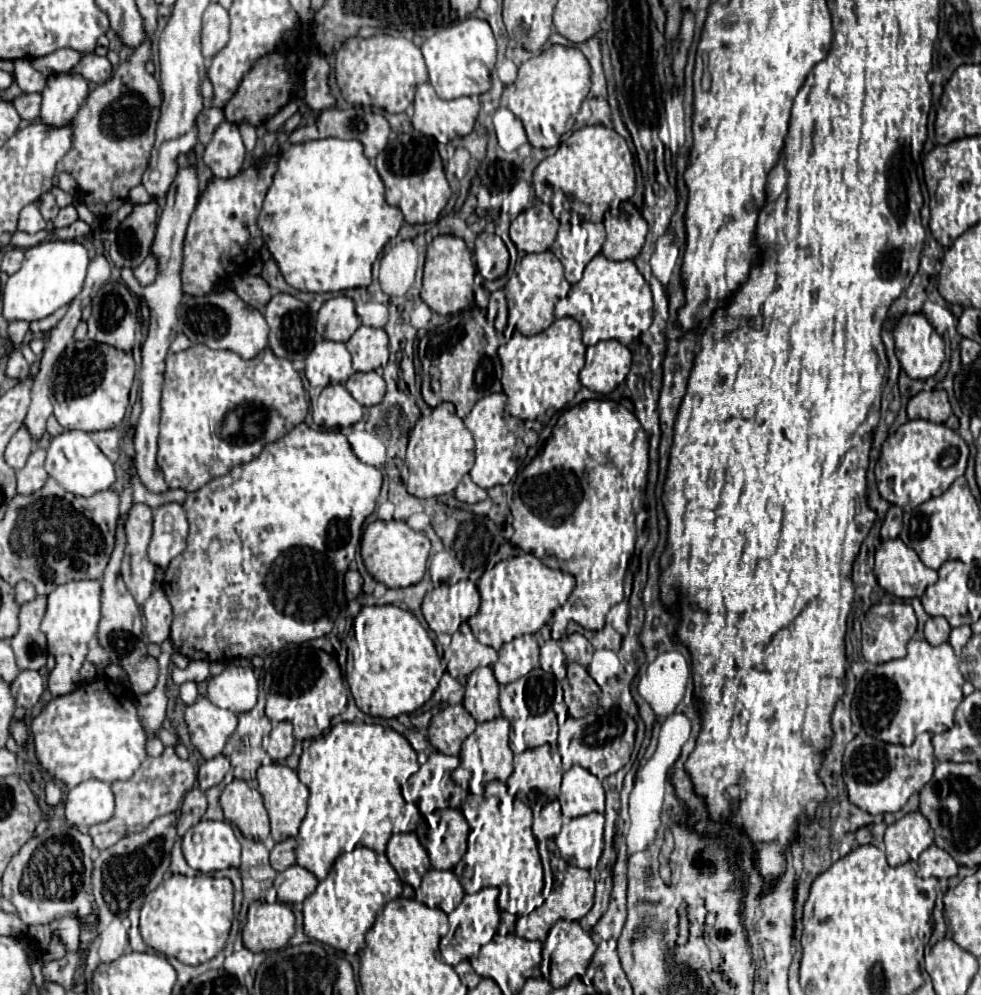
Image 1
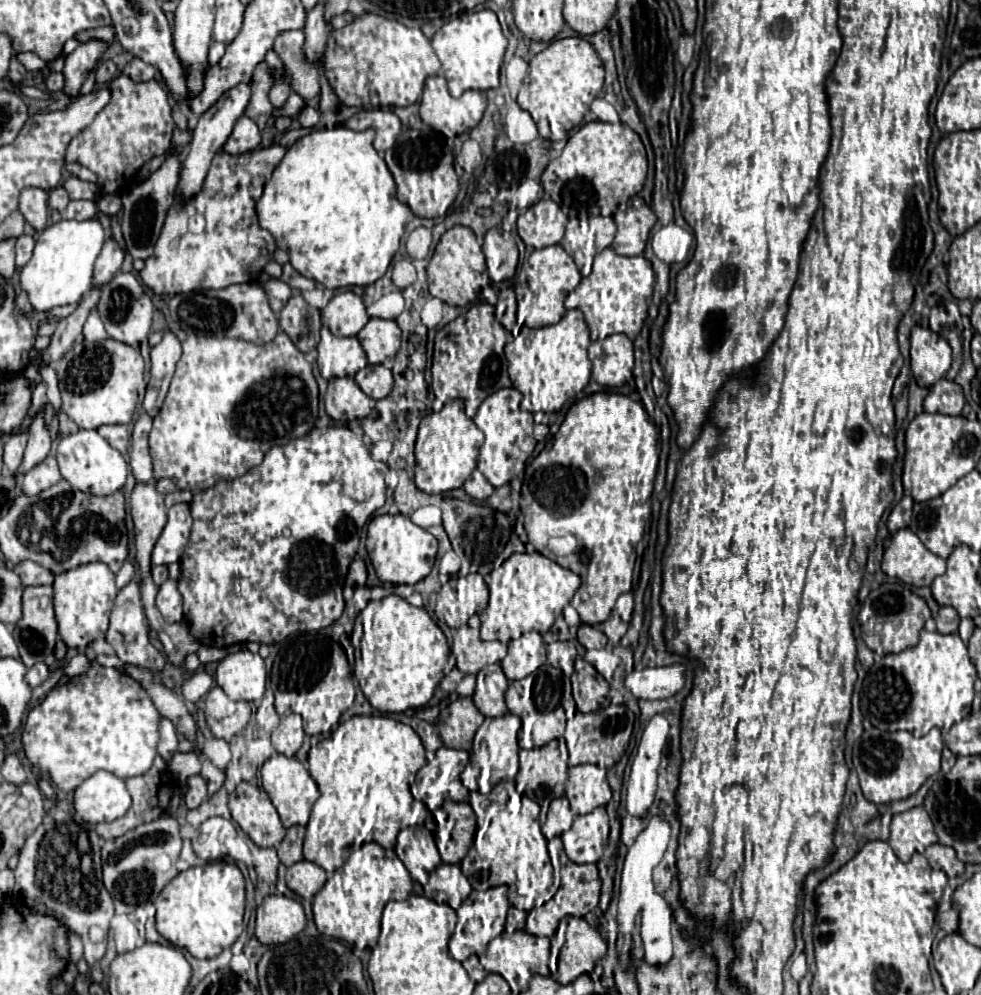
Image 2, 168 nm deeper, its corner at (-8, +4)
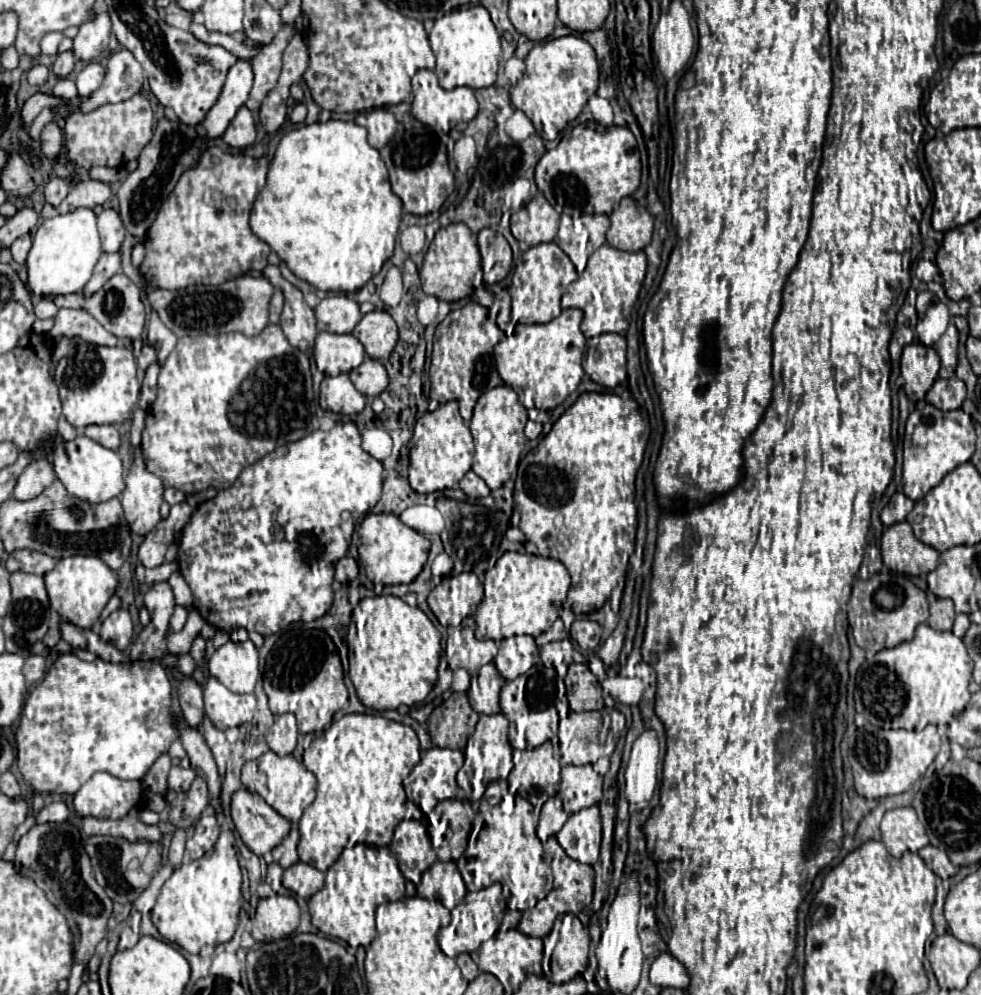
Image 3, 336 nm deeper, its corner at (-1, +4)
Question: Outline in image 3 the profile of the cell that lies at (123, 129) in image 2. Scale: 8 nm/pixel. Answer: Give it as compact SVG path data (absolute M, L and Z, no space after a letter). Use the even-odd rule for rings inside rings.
M135 94L119 104L105 104L89 114L71 114L63 128L65 132L65 160L85 170L93 166L123 168L129 160L139 158L141 150L151 142L155 130L155 116L149 100Z

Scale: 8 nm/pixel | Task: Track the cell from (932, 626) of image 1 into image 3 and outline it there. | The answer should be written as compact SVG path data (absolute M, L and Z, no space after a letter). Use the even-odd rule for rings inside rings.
M935 600L931 602L931 616L927 624L935 630L951 630L955 620L955 610L951 600Z

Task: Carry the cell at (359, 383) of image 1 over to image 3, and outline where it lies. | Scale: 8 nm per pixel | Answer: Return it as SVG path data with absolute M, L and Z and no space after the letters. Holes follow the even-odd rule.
M365 358L361 366L351 370L351 380L355 388L367 396L367 400L377 398L387 388L387 372L379 360Z

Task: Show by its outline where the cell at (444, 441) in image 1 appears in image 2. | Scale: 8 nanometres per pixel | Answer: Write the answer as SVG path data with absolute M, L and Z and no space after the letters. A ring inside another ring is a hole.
M462 400L446 402L440 412L432 412L420 422L414 449L416 461L414 484L416 482L416 486L426 494L442 494L460 488L476 468L482 442L484 434L464 414L464 402Z

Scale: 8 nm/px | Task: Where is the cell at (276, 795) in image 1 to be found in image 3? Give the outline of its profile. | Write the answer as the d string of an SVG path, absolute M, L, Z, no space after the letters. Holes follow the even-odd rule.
M267 752L263 754L259 760L253 760L253 762L247 762L243 766L243 774L241 774L241 780L245 784L245 788L249 790L249 784L251 788L273 808L277 810L283 818L287 818L289 822L297 824L299 818L303 816L303 810L315 800L315 776L303 766L299 764L293 756L277 756L275 752Z

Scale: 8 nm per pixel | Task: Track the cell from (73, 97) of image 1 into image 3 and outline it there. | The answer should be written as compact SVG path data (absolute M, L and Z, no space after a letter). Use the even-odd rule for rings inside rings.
M99 14L89 24L79 28L79 34L73 38L73 56L77 62L91 62L107 50L111 34L111 20L107 14Z

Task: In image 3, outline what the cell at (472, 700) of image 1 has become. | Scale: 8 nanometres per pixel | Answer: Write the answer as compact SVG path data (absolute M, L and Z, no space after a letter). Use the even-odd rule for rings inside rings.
M485 664L477 674L471 678L469 688L469 702L475 712L479 714L497 714L499 708L499 690L505 684L505 678L497 672L493 664Z

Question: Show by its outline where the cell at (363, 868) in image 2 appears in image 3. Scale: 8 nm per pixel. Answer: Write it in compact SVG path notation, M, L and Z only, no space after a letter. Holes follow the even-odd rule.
M357 844L345 848L339 860L327 870L325 886L309 898L311 924L331 936L345 940L349 946L369 946L375 938L375 908L405 896L405 878L399 872L395 856L389 848Z

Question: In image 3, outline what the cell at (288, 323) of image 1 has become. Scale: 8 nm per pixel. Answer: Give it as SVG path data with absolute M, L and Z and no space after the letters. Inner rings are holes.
M268 265L263 270L263 276L267 280L273 282L273 286L281 288L283 294L285 294L285 306L283 306L283 312L281 312L281 328L283 328L283 334L287 336L289 344L299 348L301 352L313 348L313 342L315 342L315 336L317 336L317 326L315 326L315 314L313 310L303 302L303 294L299 288L295 288L293 284L289 284L281 272L279 267L274 265Z

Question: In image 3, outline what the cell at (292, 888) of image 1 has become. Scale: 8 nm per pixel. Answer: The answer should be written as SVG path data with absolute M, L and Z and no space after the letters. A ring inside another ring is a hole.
M297 862L285 868L283 872L283 886L305 900L313 896L317 890L321 890L323 882L325 882L325 874L305 862Z

